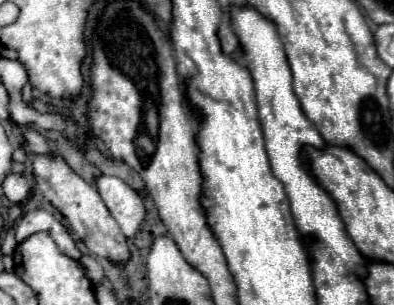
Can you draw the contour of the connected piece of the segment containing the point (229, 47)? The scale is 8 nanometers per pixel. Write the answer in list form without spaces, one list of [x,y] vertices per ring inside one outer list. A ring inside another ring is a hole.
[[[223,21],[219,25],[219,33],[217,35],[219,35],[219,41],[221,41],[221,47],[223,47],[225,55],[231,55],[231,53],[235,53],[239,49],[239,41],[237,41],[235,33],[231,31],[229,21]]]

